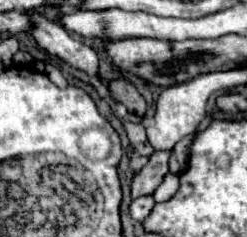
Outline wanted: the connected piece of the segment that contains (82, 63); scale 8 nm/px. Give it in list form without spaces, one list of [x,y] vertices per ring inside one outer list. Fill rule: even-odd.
[[[43,17],[43,25],[39,29],[31,29],[31,35],[37,39],[37,43],[51,55],[57,55],[67,65],[81,69],[89,75],[99,75],[99,57],[97,53],[83,45],[81,41],[73,39],[61,25],[55,21],[49,21]]]

